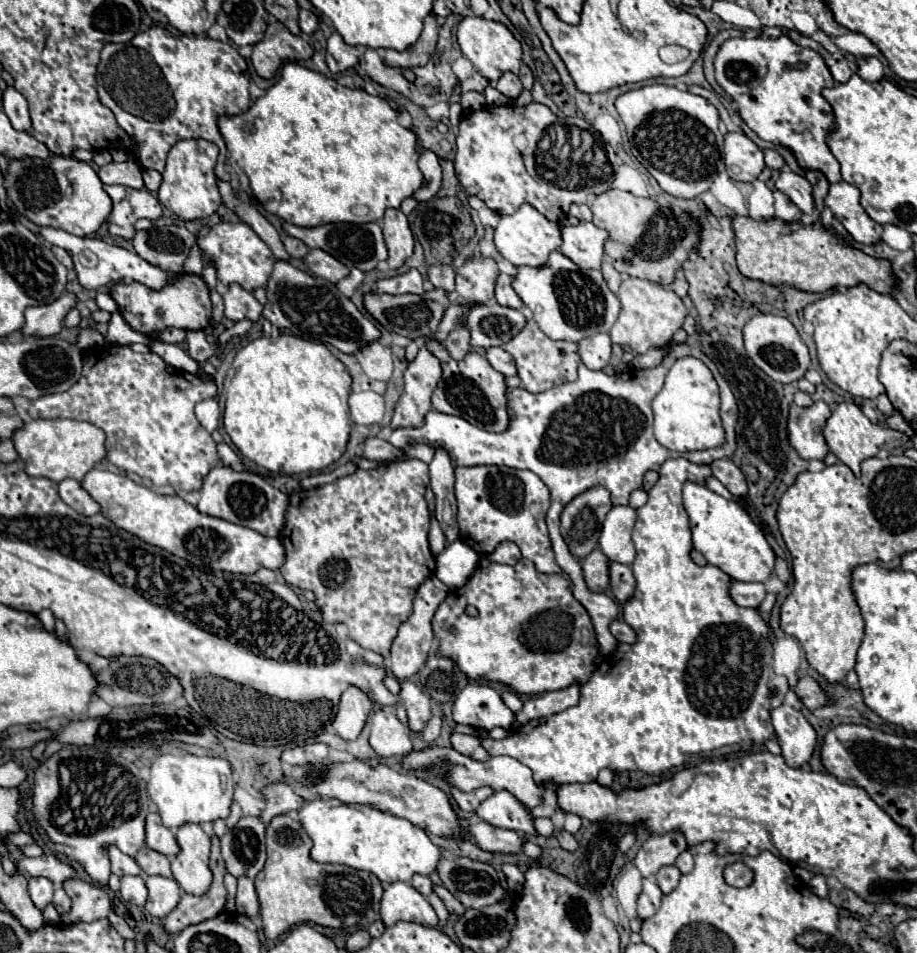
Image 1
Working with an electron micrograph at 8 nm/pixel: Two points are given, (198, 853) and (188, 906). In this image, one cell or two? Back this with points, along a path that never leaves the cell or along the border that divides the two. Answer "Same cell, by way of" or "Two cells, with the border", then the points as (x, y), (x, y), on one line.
Two cells, with the border (182, 892), (201, 896), (211, 888), (211, 883), (213, 883), (213, 873), (209, 869), (211, 837)

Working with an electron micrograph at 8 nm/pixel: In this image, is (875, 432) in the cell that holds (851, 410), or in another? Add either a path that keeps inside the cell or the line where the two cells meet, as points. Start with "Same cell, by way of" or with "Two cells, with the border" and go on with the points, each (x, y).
Same cell, by way of (863, 421)

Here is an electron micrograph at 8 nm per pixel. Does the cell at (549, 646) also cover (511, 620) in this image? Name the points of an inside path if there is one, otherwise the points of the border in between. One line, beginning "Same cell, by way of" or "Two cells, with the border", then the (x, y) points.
Same cell, by way of (527, 634)

